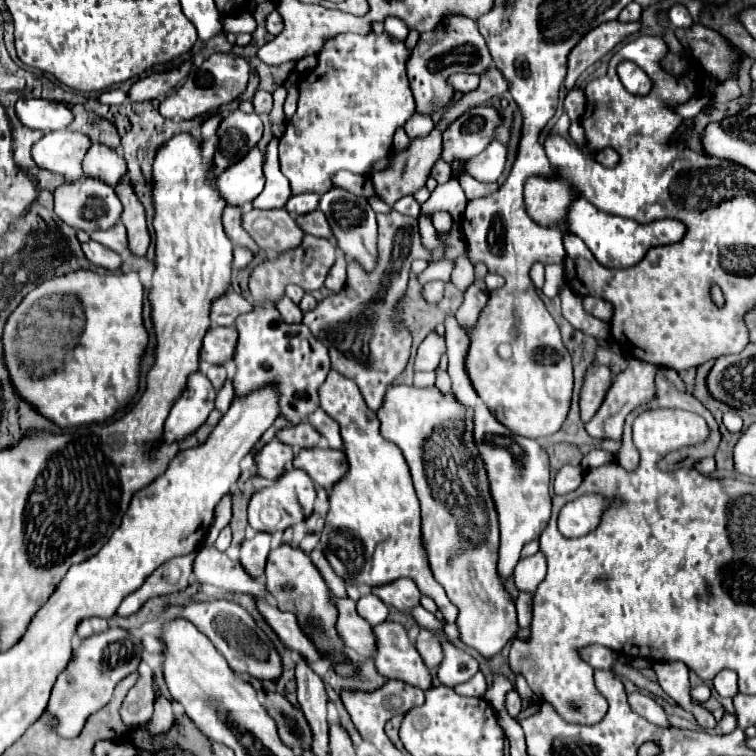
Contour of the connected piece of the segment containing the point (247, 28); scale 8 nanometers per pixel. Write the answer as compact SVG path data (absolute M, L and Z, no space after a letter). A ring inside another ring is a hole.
M251 13L229 15L223 19L223 29L226 33L235 35L240 33L252 34L256 29L256 21Z

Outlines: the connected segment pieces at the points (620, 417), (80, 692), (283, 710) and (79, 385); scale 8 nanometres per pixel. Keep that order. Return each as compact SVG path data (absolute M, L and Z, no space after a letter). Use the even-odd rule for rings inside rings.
M632 357L628 369L626 369L624 373L616 375L612 387L610 387L608 393L606 393L606 399L604 399L600 411L594 415L592 421L586 423L588 435L590 435L590 437L596 437L596 439L614 439L614 441L618 441L618 439L622 437L622 427L624 427L626 415L628 415L630 411L634 411L636 407L650 403L650 401L656 397L656 385L654 385L656 371L658 371L658 367L654 367L652 363L638 361L638 359Z
M110 627L104 633L80 639L74 651L74 659L58 675L50 693L50 701L46 705L46 711L56 719L54 731L66 739L76 737L82 731L86 719L94 711L100 711L110 701L116 683L138 669L140 653L142 653L140 641L130 637L128 631L122 627Z
M264 687L264 707L270 713L270 717L276 721L278 737L282 739L282 743L290 745L292 749L310 751L312 731L300 707L292 705L286 697L278 695L276 689L268 689L268 687Z
M82 269L54 277L54 287L40 285L28 293L6 319L6 329L2 331L4 363L18 395L26 403L34 403L60 429L104 423L118 409L126 407L138 391L140 365L148 345L148 331L142 321L142 297L144 287L138 273L98 275Z

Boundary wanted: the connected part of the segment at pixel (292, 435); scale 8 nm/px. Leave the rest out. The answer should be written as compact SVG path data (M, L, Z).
M300 423L298 427L284 427L278 431L278 439L286 445L290 445L295 451L308 449L308 447L316 447L320 441L320 433L310 425L310 423Z

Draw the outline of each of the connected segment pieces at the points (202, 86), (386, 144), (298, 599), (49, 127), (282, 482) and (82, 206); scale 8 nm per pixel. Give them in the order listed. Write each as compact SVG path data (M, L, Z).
M232 53L210 55L200 67L196 67L190 73L186 85L180 87L176 95L170 95L160 103L158 111L166 119L174 119L174 117L194 119L194 117L200 117L204 113L210 113L210 111L234 101L236 97L240 97L246 91L248 77L250 77L250 67L242 57L232 55Z
M386 33L368 35L340 35L330 39L318 55L318 65L300 79L298 111L290 119L280 139L280 171L288 177L292 195L300 193L326 193L332 189L332 177L348 169L358 175L366 175L370 167L390 155L392 137L396 127L402 127L414 113L414 97L406 77L406 59L410 51L402 41L392 39Z
M282 543L270 551L264 575L266 575L266 589L270 591L272 601L278 605L278 609L294 613L298 617L302 631L318 645L322 653L334 659L336 671L342 677L350 677L354 669L352 665L342 661L342 641L334 627L338 613L336 613L336 607L332 605L332 593L328 591L322 575L318 575L318 569L310 561L310 557L302 549Z
M18 99L14 109L26 127L38 129L42 133L66 129L74 119L70 109L48 99Z
M290 467L274 485L264 487L252 495L248 507L248 523L256 531L266 531L266 533L284 531L310 517L314 509L314 499L316 499L316 485L312 483L310 475L306 475L306 471L302 469Z
M84 177L76 183L64 183L54 191L54 211L70 227L92 233L92 231L104 231L104 229L114 227L122 215L122 203L118 201L110 185L98 179Z

